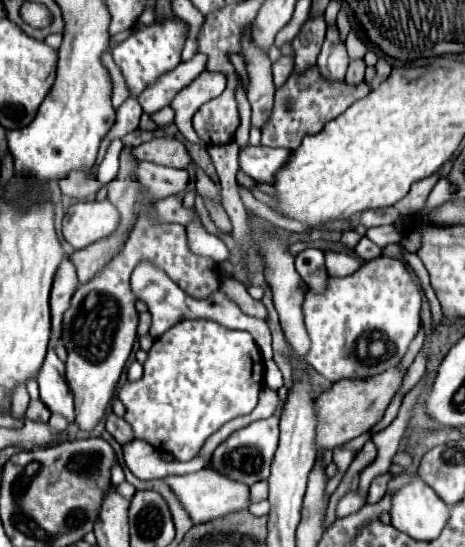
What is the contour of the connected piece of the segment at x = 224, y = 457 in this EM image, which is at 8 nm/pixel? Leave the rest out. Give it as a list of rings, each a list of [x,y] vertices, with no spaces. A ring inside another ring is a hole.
[[[278,417],[254,421],[248,427],[234,431],[224,443],[220,443],[216,447],[216,451],[212,455],[212,469],[216,469],[218,473],[222,473],[234,481],[254,485],[256,481],[268,479],[276,447],[278,447]]]

